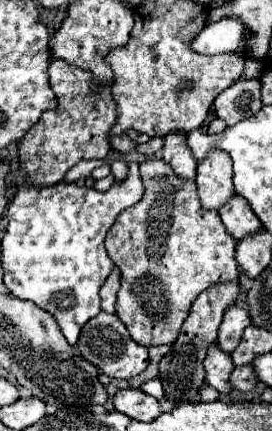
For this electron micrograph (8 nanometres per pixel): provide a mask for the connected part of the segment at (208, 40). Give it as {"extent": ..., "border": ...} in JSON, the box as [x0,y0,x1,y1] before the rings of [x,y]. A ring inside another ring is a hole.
{"extent":[191,18,249,54],"border":[[[225,18],[213,24],[207,24],[199,36],[195,36],[195,40],[191,42],[191,50],[199,52],[199,54],[219,54],[219,50],[233,50],[233,52],[241,52],[243,48],[249,46],[249,38],[245,38],[247,28],[233,20],[233,18]]]}

